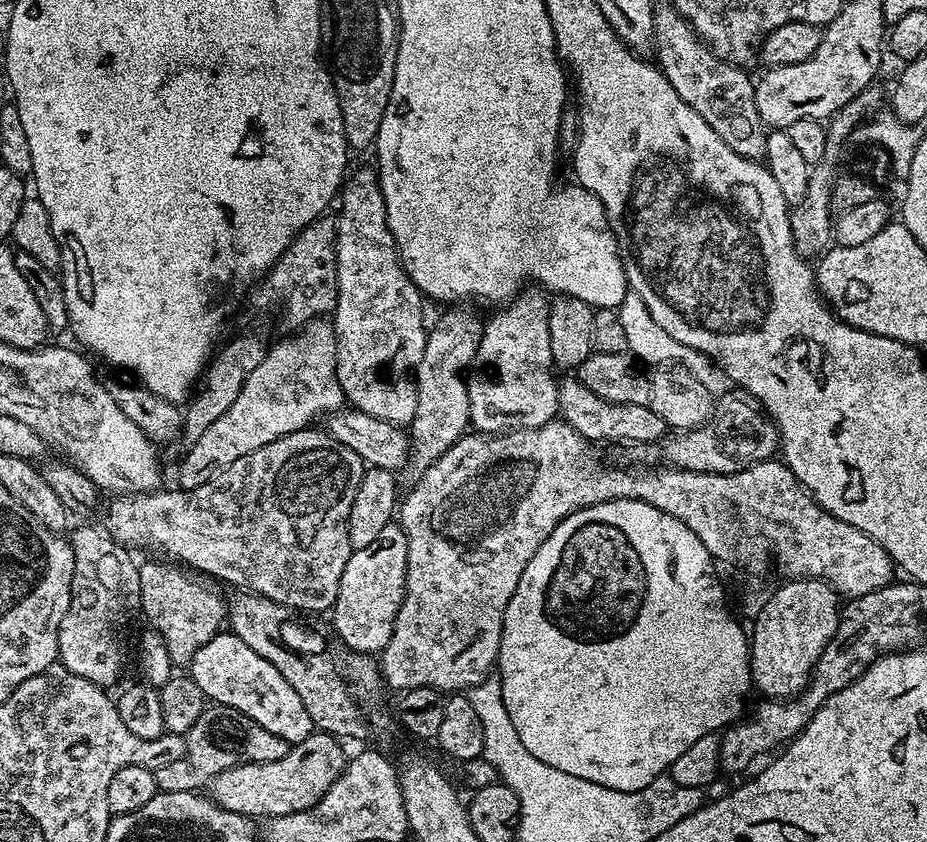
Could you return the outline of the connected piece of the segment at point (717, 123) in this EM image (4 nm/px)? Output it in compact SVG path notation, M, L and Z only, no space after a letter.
M668 2L656 4L652 46L656 48L657 65L674 90L678 91L678 96L695 113L702 115L718 138L747 160L763 159L767 131L758 114L755 83L745 73L747 71L714 55Z

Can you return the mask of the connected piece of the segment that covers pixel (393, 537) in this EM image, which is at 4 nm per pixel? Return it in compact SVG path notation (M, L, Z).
M393 522L386 526L386 530L378 533L378 538L374 538L370 546L355 549L346 562L346 570L342 570L342 582L338 582L338 598L332 604L330 617L332 616L332 628L336 631L337 638L349 648L349 653L379 654L390 642L406 586L407 545L403 528L399 523Z

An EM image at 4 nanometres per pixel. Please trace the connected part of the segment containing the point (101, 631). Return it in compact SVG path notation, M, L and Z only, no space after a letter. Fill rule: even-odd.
M84 524L81 528L73 527L71 529L70 543L74 550L74 578L72 579L72 597L70 598L70 606L66 610L66 618L62 618L62 626L58 630L58 650L60 655L58 657L59 663L66 666L66 670L70 670L74 674L78 674L78 678L86 678L90 682L99 684L101 686L109 686L120 676L120 671L124 668L124 659L128 656L128 627L132 624L132 615L137 615L140 608L140 570L137 561L132 561L133 553L125 548L123 544L113 540L108 535L103 527L97 526L95 528L92 524Z

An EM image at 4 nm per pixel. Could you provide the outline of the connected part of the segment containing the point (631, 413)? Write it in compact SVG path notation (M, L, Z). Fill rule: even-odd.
M561 379L560 385L560 410L559 415L574 430L578 430L578 434L582 434L585 440L589 442L597 442L596 440L609 440L612 444L620 444L623 440L629 440L632 444L652 444L663 441L666 436L666 425L662 418L658 418L658 414L654 414L654 410L647 404L611 404L602 398L598 398L598 394L594 394L594 390L590 390L579 379L572 380Z

